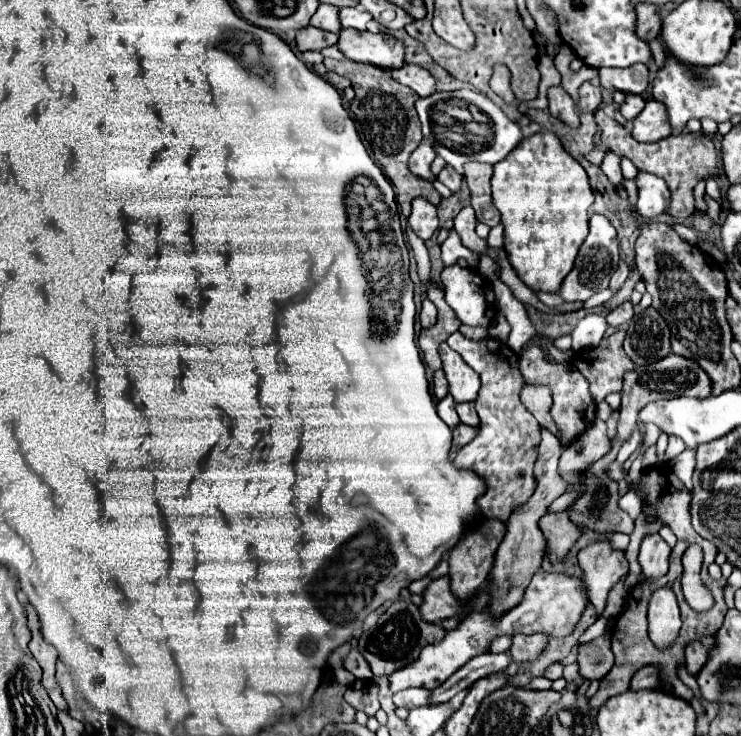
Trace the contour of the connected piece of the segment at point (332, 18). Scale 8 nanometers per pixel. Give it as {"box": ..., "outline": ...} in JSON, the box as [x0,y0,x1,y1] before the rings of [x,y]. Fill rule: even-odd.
{"box":[310,4,340,32],"outline":[[[320,4],[316,14],[312,16],[310,20],[310,26],[316,26],[316,28],[322,28],[322,30],[328,30],[328,32],[340,32],[340,20],[338,20],[338,8],[336,6],[330,6],[330,4]]]}

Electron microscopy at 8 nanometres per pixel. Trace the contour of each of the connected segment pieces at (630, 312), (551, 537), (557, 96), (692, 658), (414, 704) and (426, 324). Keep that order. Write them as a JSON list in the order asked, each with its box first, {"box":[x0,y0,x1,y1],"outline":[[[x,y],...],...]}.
[{"box":[606,302,634,328],"outline":[[[624,302],[624,304],[620,304],[618,308],[614,308],[614,310],[606,316],[606,322],[608,322],[608,326],[618,328],[618,326],[626,324],[632,316],[634,316],[634,308],[632,308],[632,304],[630,304],[630,302]]]},{"box":[540,512,582,560],"outline":[[[548,512],[542,518],[540,526],[542,526],[544,534],[546,534],[550,560],[562,560],[566,556],[566,552],[574,546],[574,542],[582,534],[580,528],[568,518],[566,512],[558,512],[558,514]]]},{"box":[548,86,580,128],"outline":[[[562,86],[548,88],[548,102],[550,102],[550,114],[552,116],[564,120],[570,128],[576,128],[580,124],[576,104]]]},{"box":[686,636,716,674],"outline":[[[704,636],[700,640],[694,640],[686,646],[686,668],[690,674],[698,674],[702,670],[702,664],[706,664],[710,648],[716,646],[716,636]]]},{"box":[394,688,428,710],"outline":[[[406,688],[398,694],[394,694],[394,704],[402,706],[406,710],[418,708],[418,706],[426,706],[428,704],[428,690],[422,688]]]},{"box":[420,300,436,328],"outline":[[[424,300],[424,302],[422,302],[420,322],[422,322],[422,328],[430,328],[430,326],[434,326],[434,322],[436,322],[436,306],[434,306],[430,300]]]}]

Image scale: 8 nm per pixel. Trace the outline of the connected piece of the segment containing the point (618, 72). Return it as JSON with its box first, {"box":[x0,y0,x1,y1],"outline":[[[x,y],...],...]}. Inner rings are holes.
{"box":[600,64,648,94],"outline":[[[634,64],[630,68],[602,68],[600,82],[606,90],[620,90],[624,94],[642,94],[648,84],[648,68],[644,64]]]}

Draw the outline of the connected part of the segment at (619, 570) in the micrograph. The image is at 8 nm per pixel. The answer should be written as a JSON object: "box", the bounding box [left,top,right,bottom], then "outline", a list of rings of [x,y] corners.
{"box":[578,540,628,612],"outline":[[[598,540],[578,552],[580,568],[584,570],[584,582],[590,594],[590,602],[598,612],[604,610],[610,588],[628,574],[628,562],[622,550],[614,550],[610,540]]]}

